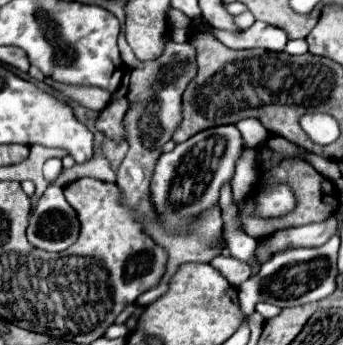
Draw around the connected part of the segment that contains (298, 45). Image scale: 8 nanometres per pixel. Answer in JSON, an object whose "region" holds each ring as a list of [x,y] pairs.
{"region":[[[306,39],[289,40],[284,49],[290,55],[302,55],[308,52]]]}

